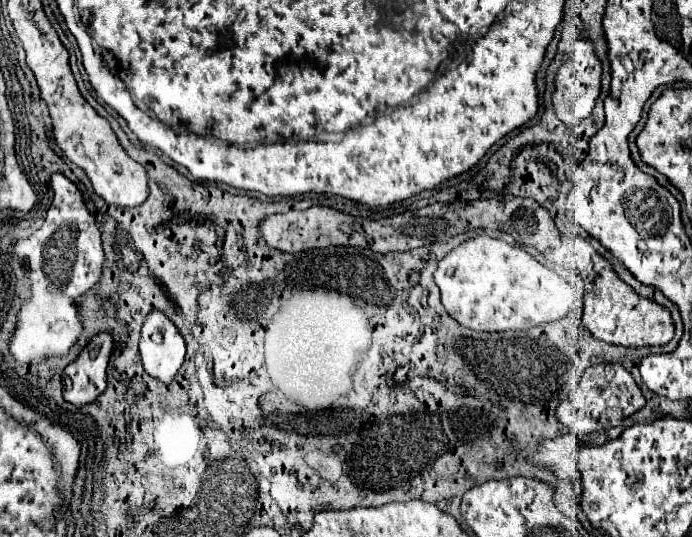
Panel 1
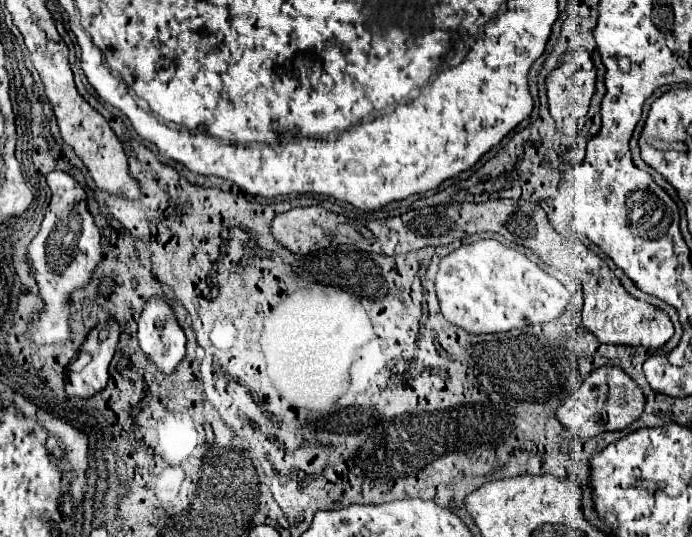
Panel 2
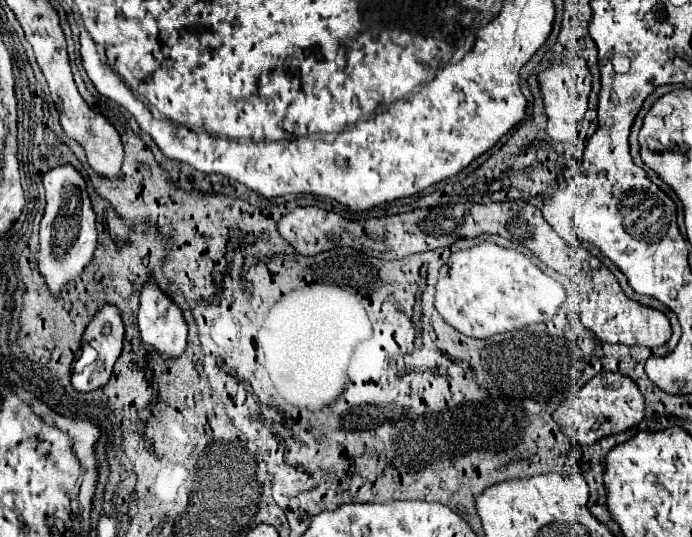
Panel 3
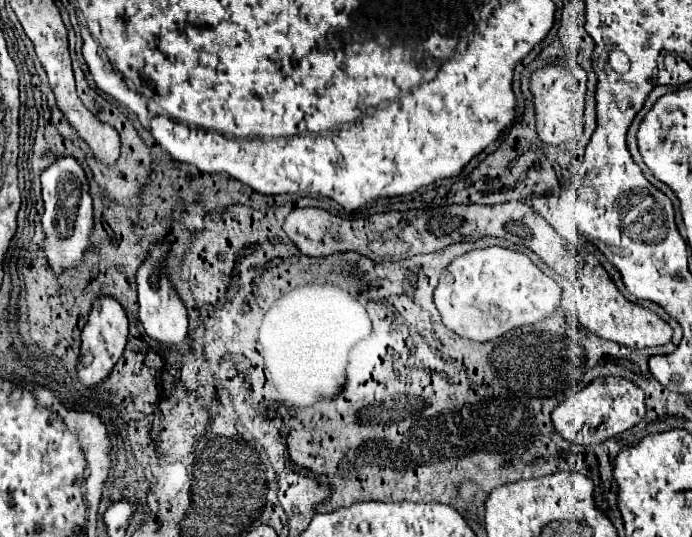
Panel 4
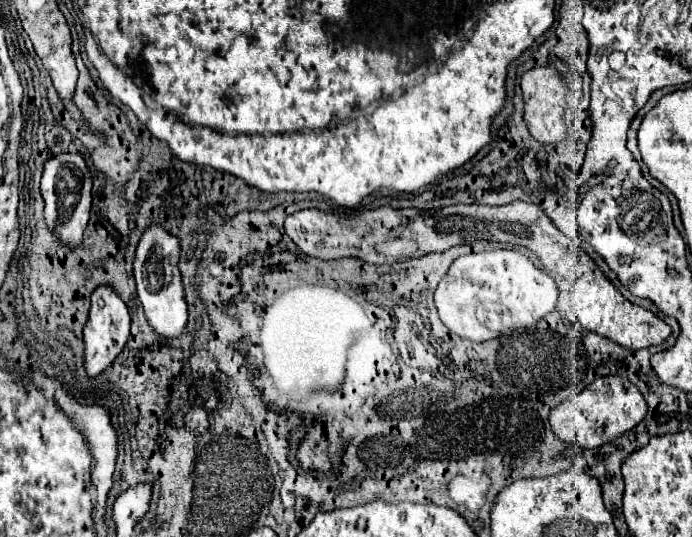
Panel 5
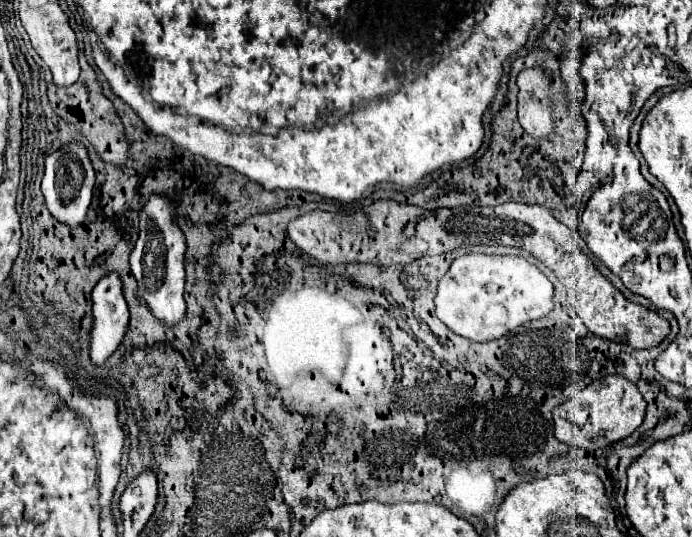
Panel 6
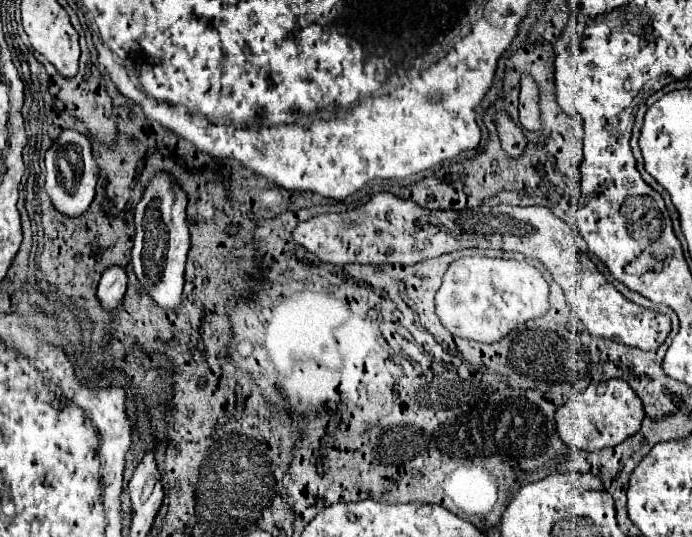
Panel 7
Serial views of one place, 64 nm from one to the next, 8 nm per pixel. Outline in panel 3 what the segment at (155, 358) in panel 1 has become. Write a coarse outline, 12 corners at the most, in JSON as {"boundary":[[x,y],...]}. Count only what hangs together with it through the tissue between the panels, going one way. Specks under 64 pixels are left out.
{"boundary":[[156,286],[140,294],[142,342],[174,360],[186,348],[180,308]]}

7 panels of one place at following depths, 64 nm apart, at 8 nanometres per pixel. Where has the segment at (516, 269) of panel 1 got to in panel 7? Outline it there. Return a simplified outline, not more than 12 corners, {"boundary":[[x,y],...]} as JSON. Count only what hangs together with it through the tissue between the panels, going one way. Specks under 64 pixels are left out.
{"boundary":[[458,258],[436,316],[490,344],[546,314],[550,286],[528,262]]}

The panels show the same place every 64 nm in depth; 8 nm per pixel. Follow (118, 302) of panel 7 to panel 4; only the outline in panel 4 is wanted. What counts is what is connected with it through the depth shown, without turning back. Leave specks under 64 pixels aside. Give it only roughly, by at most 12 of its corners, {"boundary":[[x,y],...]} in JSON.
{"boundary":[[96,298],[82,330],[94,360],[82,386],[106,380],[124,352],[128,318],[114,298]]}

